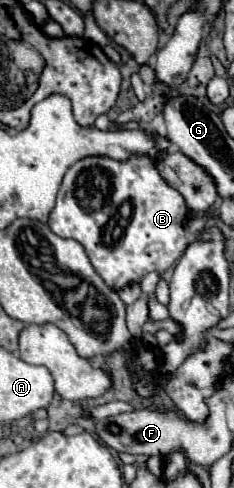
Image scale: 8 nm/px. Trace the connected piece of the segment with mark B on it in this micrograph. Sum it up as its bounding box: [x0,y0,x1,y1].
[49,156,189,290]

